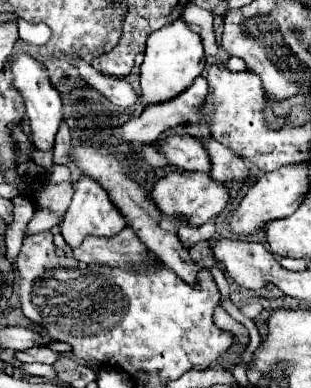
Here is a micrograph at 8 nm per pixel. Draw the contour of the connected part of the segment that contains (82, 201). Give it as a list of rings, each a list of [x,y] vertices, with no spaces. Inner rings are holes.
[[[83,175],[77,181],[73,181],[71,185],[75,189],[73,201],[71,201],[71,205],[69,205],[67,213],[65,213],[63,223],[61,223],[61,233],[63,233],[65,243],[69,247],[77,247],[85,235],[111,237],[111,235],[117,235],[125,227],[125,219],[121,219],[117,207],[113,207],[113,203],[109,201],[107,191],[95,179]]]

